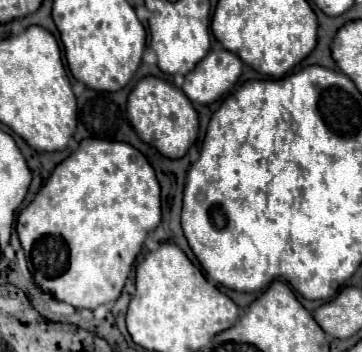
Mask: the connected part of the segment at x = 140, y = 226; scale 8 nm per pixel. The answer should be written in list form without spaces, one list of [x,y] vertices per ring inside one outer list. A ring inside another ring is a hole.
[[[84,139],[70,157],[56,165],[34,201],[20,211],[16,231],[26,251],[28,267],[42,291],[76,309],[96,309],[98,305],[118,299],[136,255],[140,253],[146,235],[160,223],[160,215],[160,183],[152,165],[148,165],[148,159],[130,143]],[[54,239],[62,241],[56,245]],[[64,239],[70,245],[70,267],[68,245],[64,245]]]

